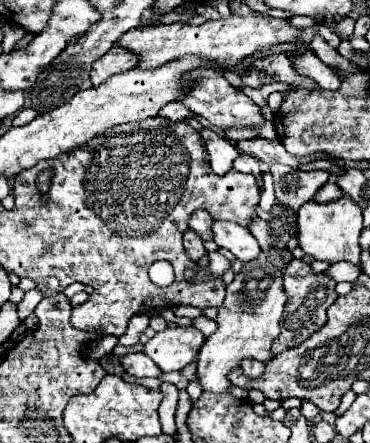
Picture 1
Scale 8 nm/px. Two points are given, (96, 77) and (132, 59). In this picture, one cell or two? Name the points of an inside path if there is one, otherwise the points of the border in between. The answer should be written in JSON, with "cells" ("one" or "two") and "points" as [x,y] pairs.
{"cells":"one","points":[[115,64]]}

